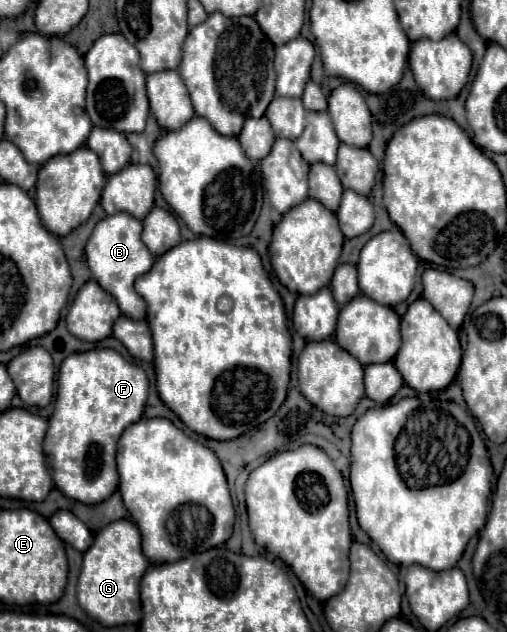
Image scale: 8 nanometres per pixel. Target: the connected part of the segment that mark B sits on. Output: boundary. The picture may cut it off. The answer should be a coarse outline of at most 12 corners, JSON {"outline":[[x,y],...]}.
{"outline":[[130,214],[100,220],[86,244],[94,280],[144,318],[134,280],[154,256]]}

